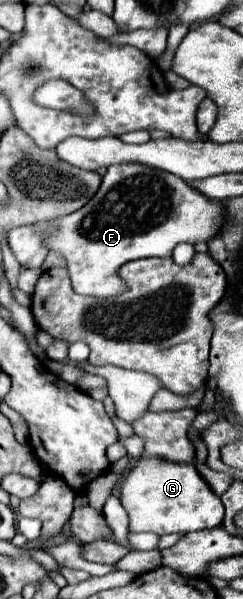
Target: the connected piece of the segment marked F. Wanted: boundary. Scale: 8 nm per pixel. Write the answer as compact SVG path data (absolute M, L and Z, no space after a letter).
M123 165L107 169L97 195L85 207L67 217L39 221L37 227L47 249L59 253L67 261L73 289L77 293L97 299L113 299L125 293L127 289L127 285L119 277L121 265L143 257L171 257L171 251L177 243L193 245L197 241L209 241L221 225L221 211L223 207L219 203L199 195L195 189L187 187L187 183L175 175L167 175L149 167Z

